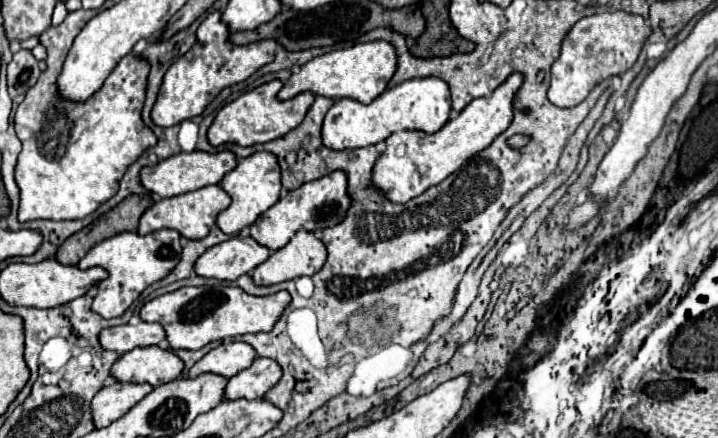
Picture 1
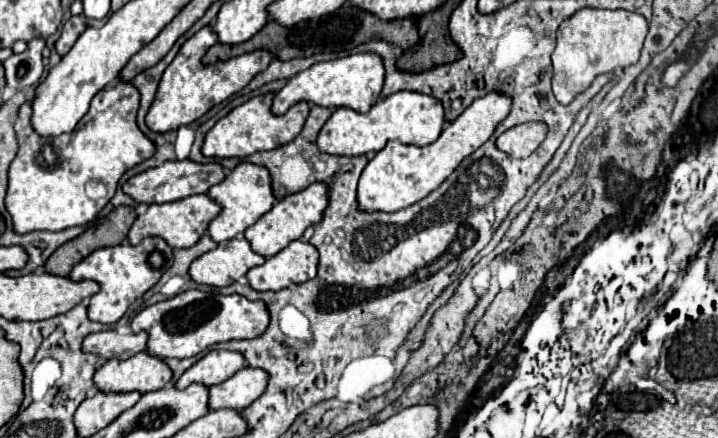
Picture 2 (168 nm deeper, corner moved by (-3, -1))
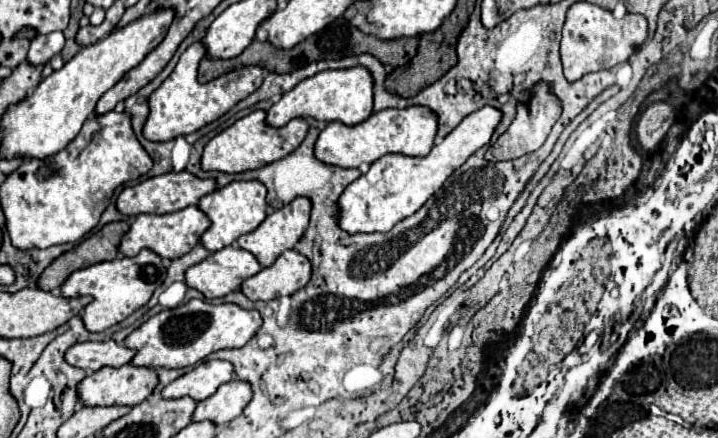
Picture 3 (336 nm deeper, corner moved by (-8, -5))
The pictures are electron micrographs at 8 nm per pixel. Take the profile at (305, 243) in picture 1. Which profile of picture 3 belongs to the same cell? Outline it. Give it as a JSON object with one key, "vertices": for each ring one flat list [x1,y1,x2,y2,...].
{"vertices":[[284,251,268,269,246,279,240,291,252,301,270,301,292,295,310,281,310,261,298,251]]}

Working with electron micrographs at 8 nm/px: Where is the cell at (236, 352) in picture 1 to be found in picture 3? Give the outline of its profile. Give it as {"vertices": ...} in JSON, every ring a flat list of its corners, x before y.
{"vertices":[[204,361,196,365,192,371,174,379,166,385,160,395,164,399,180,399,192,397,194,401,204,401,210,397,222,383,228,383,234,377,234,367,228,361]]}

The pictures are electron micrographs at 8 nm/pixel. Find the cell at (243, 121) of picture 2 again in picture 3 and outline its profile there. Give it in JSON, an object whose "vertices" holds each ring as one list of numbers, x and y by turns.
{"vertices":[[252,111,250,115,238,119,232,127,224,129,220,135,208,141,202,155,202,169,204,171,222,171,222,173,242,173,264,167,274,163,286,155,290,155,306,137,308,123,306,119,292,119,288,125,276,129,266,125,264,111]]}

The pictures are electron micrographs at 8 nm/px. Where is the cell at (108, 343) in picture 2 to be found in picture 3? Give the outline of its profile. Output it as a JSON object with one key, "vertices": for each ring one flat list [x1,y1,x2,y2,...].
{"vertices":[[108,339,102,343,76,343,72,345,64,359,68,365,84,369,84,371,98,371,102,367,122,367,132,361,136,351]]}

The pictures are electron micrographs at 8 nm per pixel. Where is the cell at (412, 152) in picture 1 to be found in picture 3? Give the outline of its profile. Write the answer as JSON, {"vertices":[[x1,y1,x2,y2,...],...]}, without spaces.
{"vertices":[[486,105,464,117,460,125,452,133,448,133,438,145,434,145,426,157,406,157,390,153,374,161,368,173,360,175,340,195,338,227,348,235,390,231,398,221,416,213,472,153,490,143,490,137,500,119,502,113]]}

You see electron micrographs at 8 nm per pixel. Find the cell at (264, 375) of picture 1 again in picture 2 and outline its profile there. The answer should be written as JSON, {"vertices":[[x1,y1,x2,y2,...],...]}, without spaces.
{"vertices":[[243,367,227,381,209,389,211,409,237,409,249,407,267,389,269,375,257,367]]}

